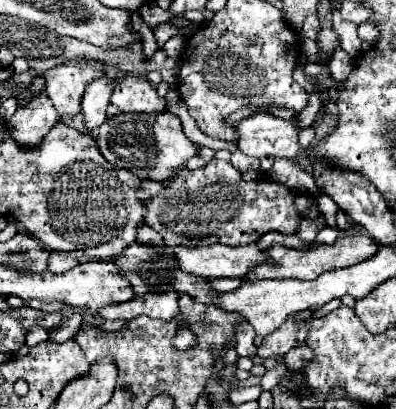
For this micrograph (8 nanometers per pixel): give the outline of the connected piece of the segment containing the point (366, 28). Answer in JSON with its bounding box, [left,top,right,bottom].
[358,20,378,45]

